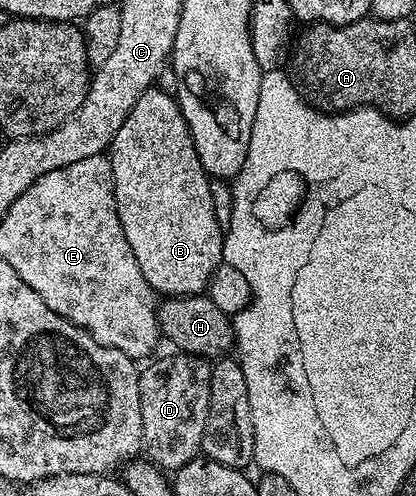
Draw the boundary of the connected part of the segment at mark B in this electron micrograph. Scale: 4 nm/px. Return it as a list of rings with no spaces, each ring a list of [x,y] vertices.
[[[145,91],[132,105],[132,113],[124,117],[120,133],[110,142],[108,158],[112,165],[112,181],[116,197],[116,213],[120,213],[120,225],[132,253],[136,253],[136,265],[144,273],[144,281],[162,297],[201,295],[209,288],[210,279],[223,262],[222,236],[213,208],[212,182],[200,165],[200,157],[194,148],[192,133],[178,107],[177,98],[166,91]]]

